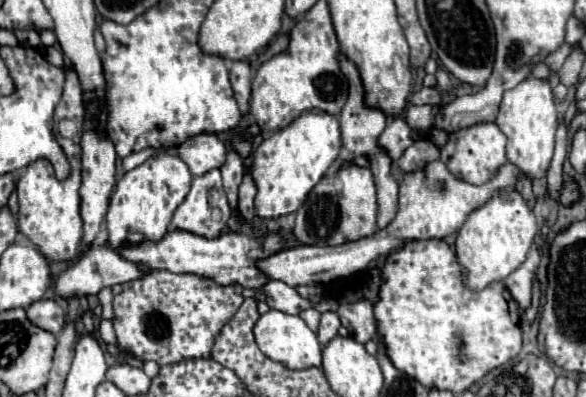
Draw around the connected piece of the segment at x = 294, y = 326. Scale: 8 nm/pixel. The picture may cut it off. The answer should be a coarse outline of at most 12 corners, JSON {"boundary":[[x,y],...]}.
{"boundary":[[269,310],[259,350],[291,370],[321,366],[317,334],[299,316]]}

